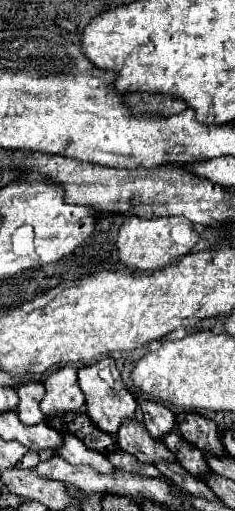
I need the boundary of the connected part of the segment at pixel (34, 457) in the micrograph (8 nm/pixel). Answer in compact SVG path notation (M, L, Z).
M46 449L46 451L28 451L24 457L22 457L22 461L18 463L18 467L20 469L24 469L24 467L36 467L40 461L46 461L46 459L50 459L50 457L54 457L54 451L50 449Z

